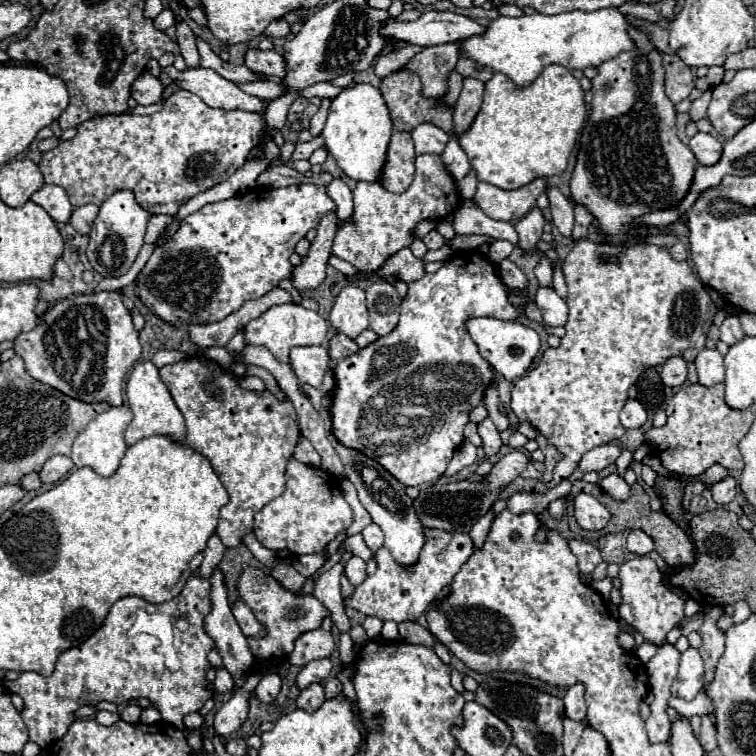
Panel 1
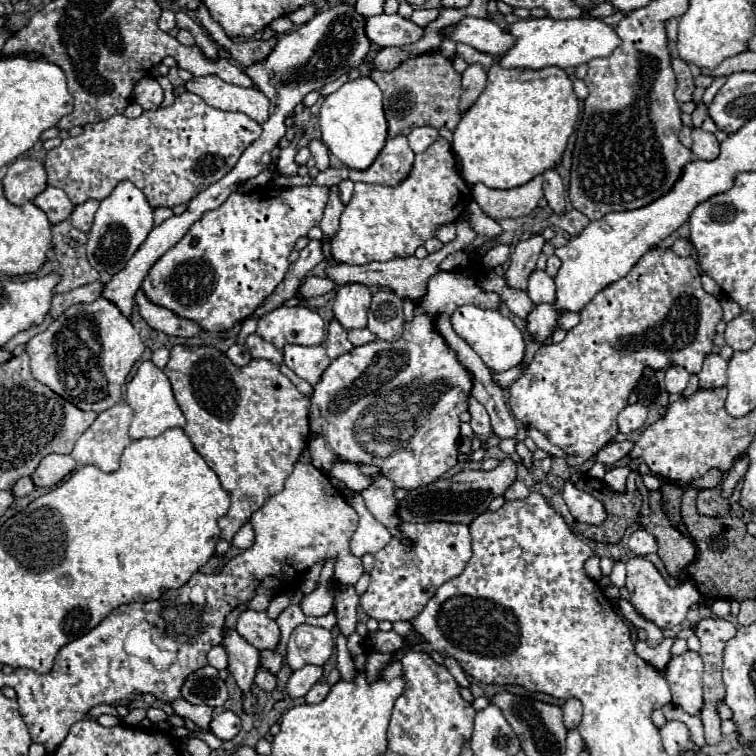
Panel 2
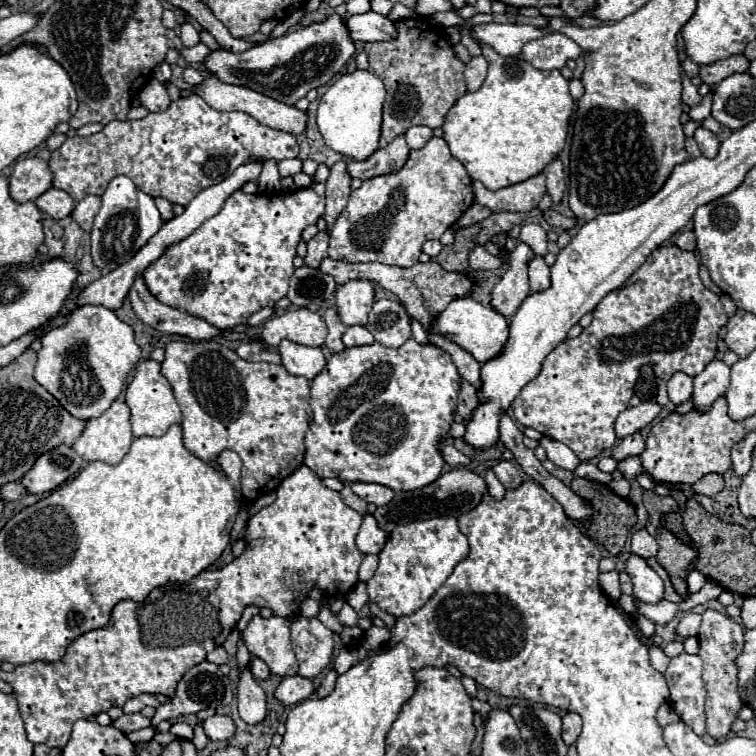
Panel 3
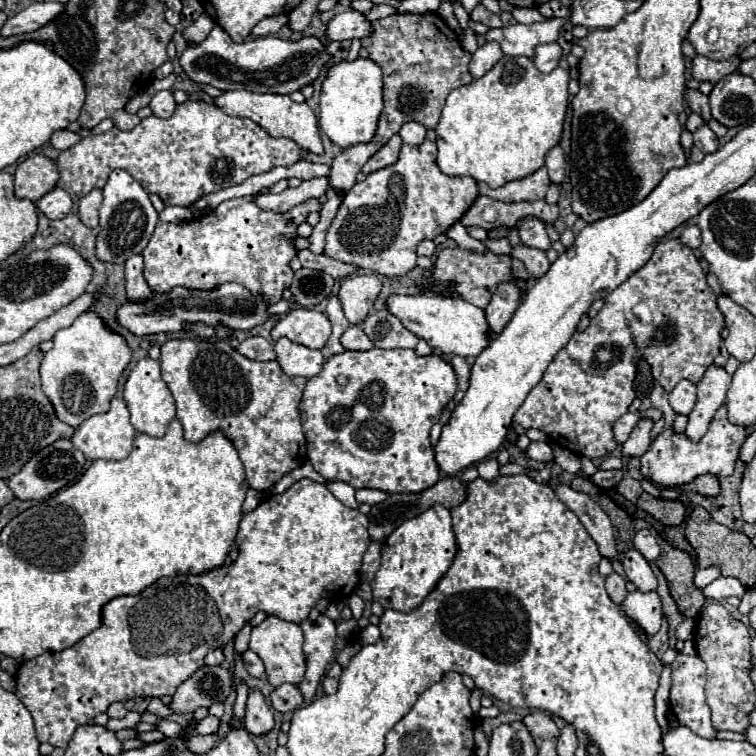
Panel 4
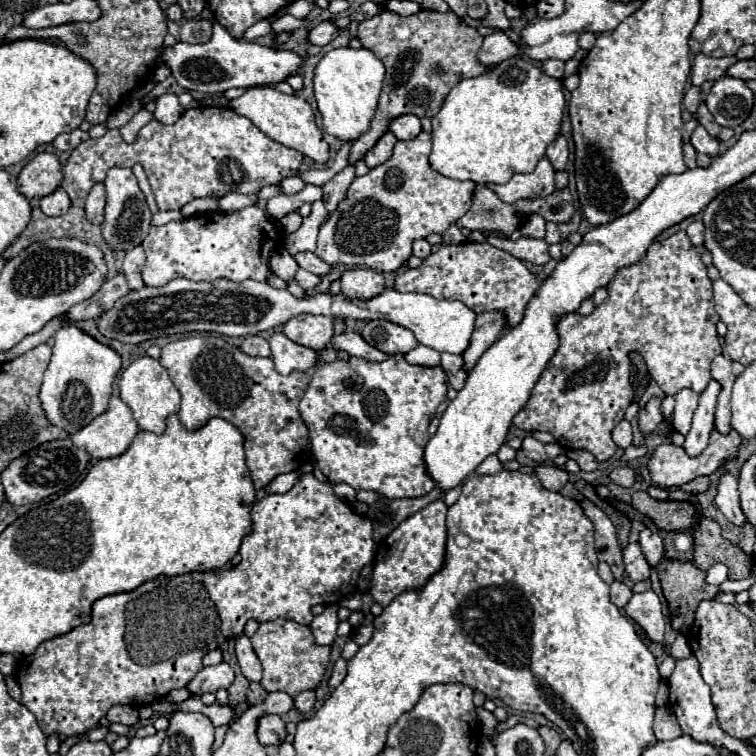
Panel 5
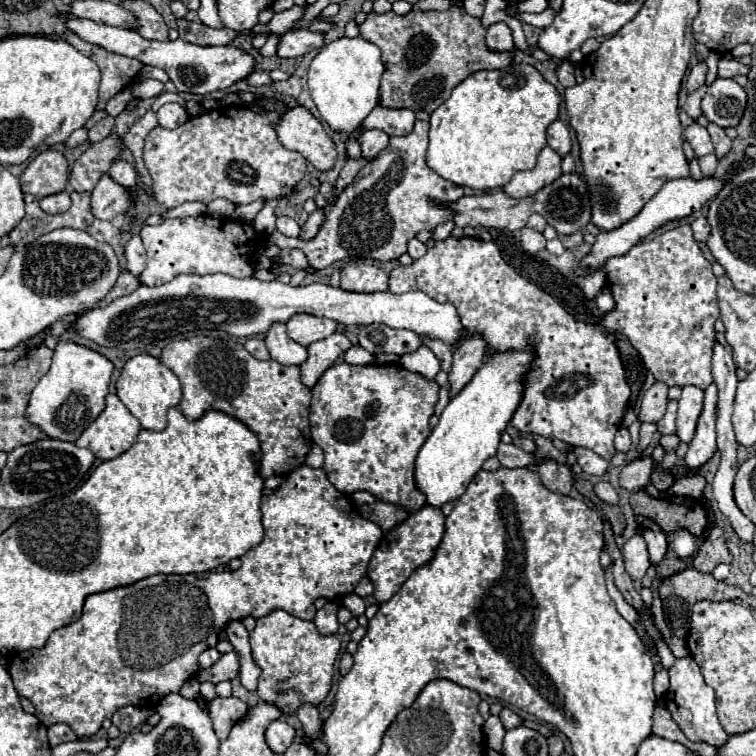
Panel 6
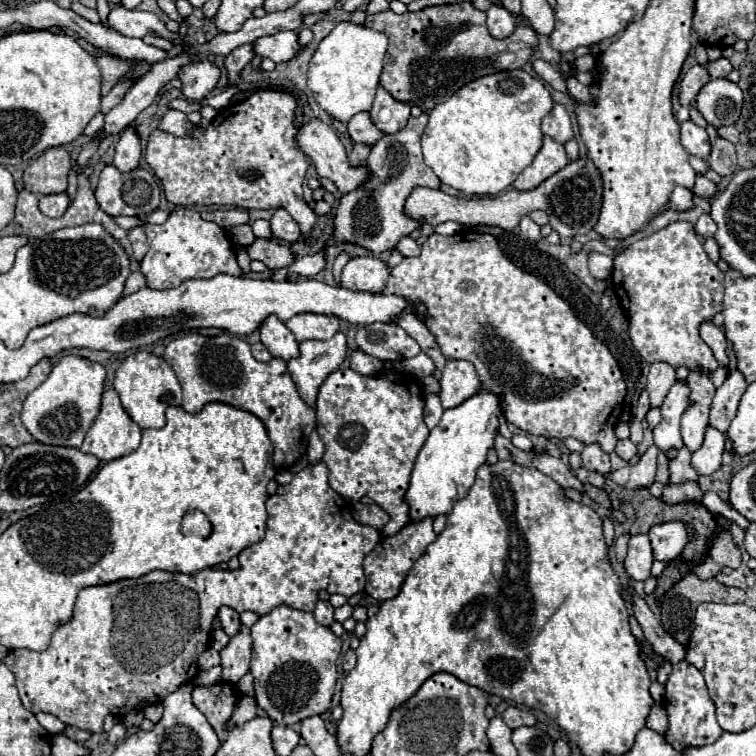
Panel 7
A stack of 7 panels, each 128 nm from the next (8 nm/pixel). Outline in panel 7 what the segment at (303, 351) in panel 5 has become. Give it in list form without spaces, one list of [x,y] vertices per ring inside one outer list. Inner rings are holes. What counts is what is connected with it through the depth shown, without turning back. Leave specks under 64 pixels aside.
[[[274,314],[268,316],[264,320],[264,324],[260,326],[260,340],[268,348],[268,352],[272,356],[276,356],[276,358],[292,360],[292,358],[296,358],[300,354],[298,352],[298,342],[296,342],[294,334]]]

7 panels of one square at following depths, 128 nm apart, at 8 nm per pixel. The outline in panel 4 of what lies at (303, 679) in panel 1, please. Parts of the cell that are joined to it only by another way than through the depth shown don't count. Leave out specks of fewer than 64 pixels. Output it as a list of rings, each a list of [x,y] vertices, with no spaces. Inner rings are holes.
[[[294,684],[278,686],[278,688],[274,688],[274,692],[270,696],[272,696],[272,706],[278,712],[290,712],[304,704],[304,696],[298,690],[298,686],[294,686]]]

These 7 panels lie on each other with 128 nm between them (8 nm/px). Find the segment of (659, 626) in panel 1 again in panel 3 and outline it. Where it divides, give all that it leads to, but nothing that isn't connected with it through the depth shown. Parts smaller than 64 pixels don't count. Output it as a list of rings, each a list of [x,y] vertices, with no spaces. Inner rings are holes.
[[[632,554],[626,562],[626,572],[634,586],[634,598],[648,604],[656,604],[664,600],[664,584],[660,576],[646,564],[644,558]],[[692,570],[692,572],[688,574],[688,578],[686,578],[686,584],[688,584],[688,592],[690,592],[690,594],[696,594],[696,592],[700,592],[700,588],[706,584],[706,576],[700,574],[698,570]]]

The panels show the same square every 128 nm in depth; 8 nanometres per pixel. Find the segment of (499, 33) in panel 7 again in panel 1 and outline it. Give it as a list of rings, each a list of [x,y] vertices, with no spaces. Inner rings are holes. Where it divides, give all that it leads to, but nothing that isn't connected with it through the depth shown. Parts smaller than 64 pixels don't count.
[[[466,78],[464,88],[460,92],[458,104],[454,108],[454,132],[452,136],[458,138],[462,132],[470,130],[480,106],[482,106],[482,94],[484,94],[484,84],[476,78]]]

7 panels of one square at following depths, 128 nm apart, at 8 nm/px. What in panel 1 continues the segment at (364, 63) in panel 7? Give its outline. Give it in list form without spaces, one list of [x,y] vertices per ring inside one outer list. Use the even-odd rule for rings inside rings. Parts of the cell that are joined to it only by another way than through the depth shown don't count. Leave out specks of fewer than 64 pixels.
[[[370,84],[344,88],[342,94],[338,94],[330,104],[322,136],[326,140],[328,152],[348,178],[356,182],[378,182],[386,164],[386,150],[392,136],[390,112],[380,90]]]

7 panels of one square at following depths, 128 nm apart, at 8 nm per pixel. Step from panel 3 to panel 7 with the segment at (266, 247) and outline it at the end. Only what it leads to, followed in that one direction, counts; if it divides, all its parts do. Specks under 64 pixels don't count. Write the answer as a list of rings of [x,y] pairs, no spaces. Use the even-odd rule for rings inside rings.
[[[180,208],[170,212],[164,224],[146,224],[148,236],[148,254],[144,256],[140,268],[146,276],[148,288],[166,290],[176,288],[188,278],[212,278],[216,274],[232,274],[242,276],[242,270],[236,262],[236,250],[226,230],[220,228],[216,222],[202,220],[200,212],[194,208]]]

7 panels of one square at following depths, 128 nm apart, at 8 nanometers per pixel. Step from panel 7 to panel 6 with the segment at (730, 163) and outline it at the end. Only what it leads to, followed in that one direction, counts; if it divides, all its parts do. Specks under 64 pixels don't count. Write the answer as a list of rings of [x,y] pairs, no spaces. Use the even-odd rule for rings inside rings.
[[[708,124],[708,132],[710,132],[710,136],[712,136],[712,142],[714,142],[714,148],[716,148],[716,156],[718,158],[722,158],[728,150],[730,150],[730,144],[732,144],[732,140],[724,134],[724,128],[720,128],[718,124]]]

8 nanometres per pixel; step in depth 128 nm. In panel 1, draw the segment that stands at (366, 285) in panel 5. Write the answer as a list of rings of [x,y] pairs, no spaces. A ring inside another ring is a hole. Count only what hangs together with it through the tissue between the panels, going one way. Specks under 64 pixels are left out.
[[[346,286],[336,296],[336,302],[328,316],[330,324],[346,334],[348,338],[356,338],[362,330],[368,328],[368,310],[364,290],[358,286]]]

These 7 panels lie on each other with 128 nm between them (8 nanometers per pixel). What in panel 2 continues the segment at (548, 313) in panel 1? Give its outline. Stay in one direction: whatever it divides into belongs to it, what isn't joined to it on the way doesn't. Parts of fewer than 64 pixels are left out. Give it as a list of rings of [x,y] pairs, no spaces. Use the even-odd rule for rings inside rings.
[[[534,270],[528,278],[528,296],[532,298],[534,304],[552,304],[556,300],[556,286],[554,280],[542,272],[542,270]],[[564,310],[564,312],[560,312],[560,316],[558,316],[558,326],[560,328],[564,328],[564,330],[570,330],[570,328],[574,328],[576,324],[578,324],[578,314],[576,312],[568,312],[568,310]]]

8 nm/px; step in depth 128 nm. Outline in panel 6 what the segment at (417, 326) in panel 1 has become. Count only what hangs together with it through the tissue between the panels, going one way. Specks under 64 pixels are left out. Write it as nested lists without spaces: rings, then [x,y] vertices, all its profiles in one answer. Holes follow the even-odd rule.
[[[332,364],[314,384],[312,402],[310,402],[310,432],[312,440],[324,450],[324,466],[328,480],[336,490],[350,496],[354,492],[366,490],[372,492],[378,500],[406,506],[410,512],[420,510],[426,504],[426,496],[418,490],[414,480],[414,460],[418,450],[430,436],[430,416],[438,402],[440,386],[436,380],[428,380],[422,374],[408,372],[400,364]]]

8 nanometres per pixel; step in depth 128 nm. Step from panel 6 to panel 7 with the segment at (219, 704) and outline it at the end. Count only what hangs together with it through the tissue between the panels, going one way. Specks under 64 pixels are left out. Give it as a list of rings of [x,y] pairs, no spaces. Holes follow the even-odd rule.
[[[242,696],[240,700],[236,700],[236,708],[232,712],[232,718],[230,718],[228,728],[240,726],[240,724],[252,720],[254,716],[256,716],[256,700],[252,696]]]

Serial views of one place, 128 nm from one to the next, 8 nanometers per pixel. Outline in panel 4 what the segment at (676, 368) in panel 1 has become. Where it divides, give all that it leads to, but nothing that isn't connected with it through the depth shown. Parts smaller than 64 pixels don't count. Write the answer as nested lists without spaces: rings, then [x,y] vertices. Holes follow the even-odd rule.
[[[680,380],[680,384],[668,394],[668,400],[676,414],[690,414],[696,402],[696,386],[690,380]]]

